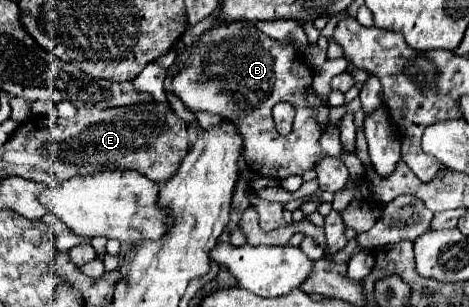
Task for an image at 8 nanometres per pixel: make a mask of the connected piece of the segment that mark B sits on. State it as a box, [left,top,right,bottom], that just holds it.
[171,21,329,179]

